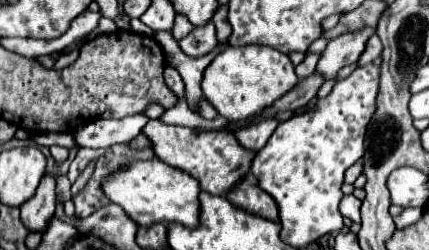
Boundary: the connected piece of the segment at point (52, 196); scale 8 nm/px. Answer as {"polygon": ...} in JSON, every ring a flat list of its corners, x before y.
{"polygon":[[44,176,36,194,22,204,20,220,30,232,44,232,56,210,56,182,54,176]]}

